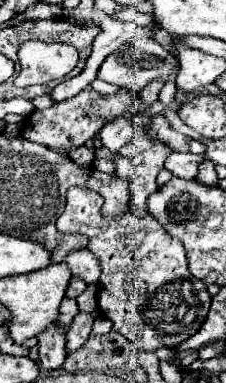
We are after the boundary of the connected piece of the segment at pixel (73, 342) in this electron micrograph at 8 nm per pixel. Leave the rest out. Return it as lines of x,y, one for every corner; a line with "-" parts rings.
80,312
74,322
72,322
72,328
68,330
66,334
66,350
68,352
76,352
78,348
82,348
82,344
88,340
90,336
90,328
92,328
92,322
94,322
96,316
90,316
90,314
84,314

